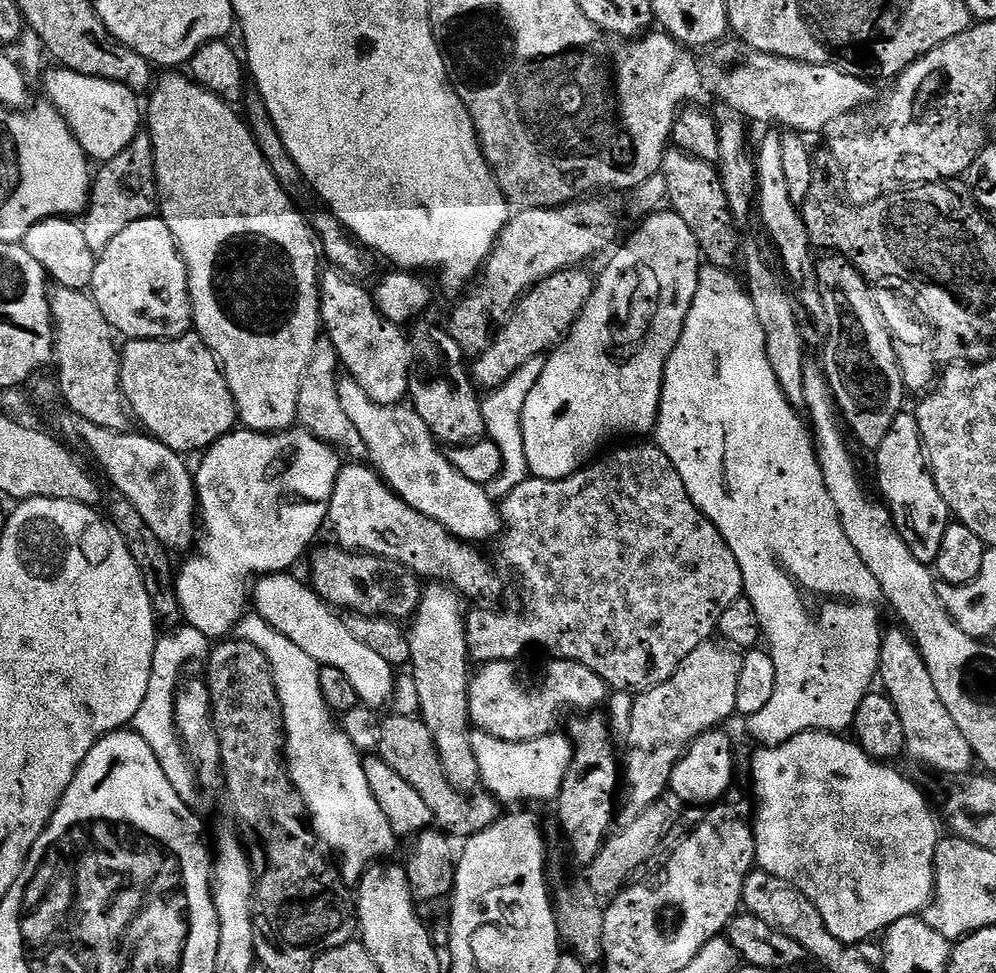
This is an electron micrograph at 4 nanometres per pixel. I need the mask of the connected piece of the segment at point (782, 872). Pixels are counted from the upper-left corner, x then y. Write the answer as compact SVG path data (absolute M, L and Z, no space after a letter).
M803 732L790 742L786 742L777 748L761 747L756 761L752 764L752 776L756 779L756 812L754 808L754 823L752 833L756 835L756 864L759 871L766 874L774 874L782 878L782 882L790 882L810 902L814 902L816 909L822 914L822 922L826 922L826 930L834 934L842 943L855 946L863 940L871 940L879 937L894 922L898 922L907 916L915 916L923 913L924 908L932 901L934 890L934 850L938 833L936 833L936 820L928 809L928 800L903 776L895 772L895 767L887 763L871 760L864 753L859 744L840 734L831 732Z

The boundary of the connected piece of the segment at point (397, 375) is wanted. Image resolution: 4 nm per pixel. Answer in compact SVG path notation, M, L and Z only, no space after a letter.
M335 270L325 271L320 278L320 322L323 331L326 333L327 339L332 341L332 345L336 348L337 354L340 355L343 371L369 395L370 399L372 399L375 404L399 405L401 401L409 395L408 381L414 372L414 348L410 343L410 336L407 336L407 334L404 333L406 332L405 329L401 327L401 325L390 322L384 318L382 313L379 312L378 306L374 306L374 298L372 297L371 291L369 291L367 287L364 289L360 284L363 283L345 276L343 272Z

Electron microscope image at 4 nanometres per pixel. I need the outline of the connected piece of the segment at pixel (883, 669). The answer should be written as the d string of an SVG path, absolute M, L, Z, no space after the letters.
M897 626L884 632L880 643L878 680L881 685L884 683L883 691L894 702L894 710L898 710L898 719L902 721L902 730L906 733L904 750L909 757L912 755L924 768L956 776L952 778L960 778L973 771L974 757L970 742L966 742L954 717L939 701L926 662L916 642L903 627Z

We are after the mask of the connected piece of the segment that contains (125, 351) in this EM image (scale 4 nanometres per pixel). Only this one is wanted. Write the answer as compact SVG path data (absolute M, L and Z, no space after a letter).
M198 335L179 336L173 340L128 340L123 345L120 357L120 386L124 391L124 404L130 409L135 423L137 420L144 424L143 431L147 435L175 452L203 453L237 427L238 413L230 386L215 354Z

